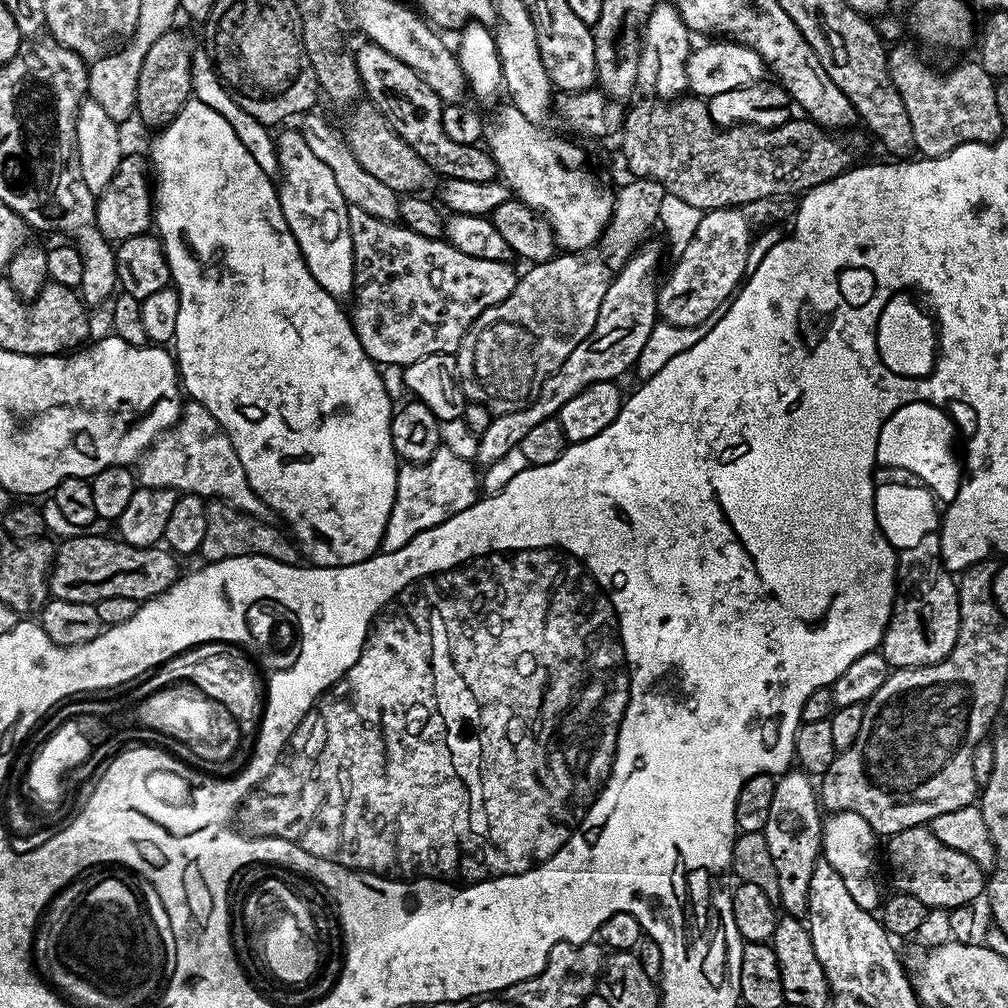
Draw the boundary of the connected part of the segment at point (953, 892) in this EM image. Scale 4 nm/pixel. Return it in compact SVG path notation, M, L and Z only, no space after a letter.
M910 827L889 837L888 864L899 893L919 900L928 909L951 910L975 903L986 890L986 872L972 858L939 842L929 827Z

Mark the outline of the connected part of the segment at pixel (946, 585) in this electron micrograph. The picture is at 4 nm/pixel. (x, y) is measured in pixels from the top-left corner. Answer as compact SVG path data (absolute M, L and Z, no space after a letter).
M935 551L921 558L912 568L908 585L903 585L892 605L892 616L884 631L879 651L883 652L889 669L917 668L942 662L954 650L960 625L960 607L953 573L944 567Z

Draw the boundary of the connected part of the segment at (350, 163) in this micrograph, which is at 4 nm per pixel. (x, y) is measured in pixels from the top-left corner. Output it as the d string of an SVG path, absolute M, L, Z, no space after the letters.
M305 115L299 121L301 124L298 124L298 131L302 138L306 138L306 146L310 146L315 156L321 162L326 162L326 167L334 173L334 178L338 181L338 190L342 190L342 198L346 198L351 207L366 210L366 214L374 214L374 218L395 221L400 215L401 197L394 190L390 190L390 186L378 182L378 178L374 178L362 168L358 158L354 158L354 150L350 150L350 146L338 131L337 125L335 128L326 117L316 115Z

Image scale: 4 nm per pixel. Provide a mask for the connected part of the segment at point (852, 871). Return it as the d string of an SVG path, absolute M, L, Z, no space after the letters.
M853 811L829 813L823 819L823 859L830 862L834 870L842 876L846 890L853 896L854 902L867 912L877 911L882 904L882 876L876 862L878 854L878 834L860 814Z

